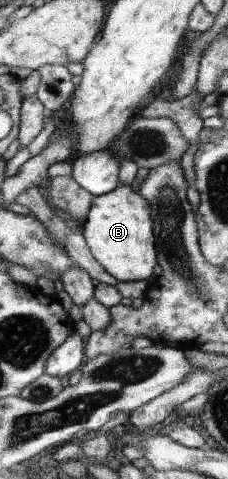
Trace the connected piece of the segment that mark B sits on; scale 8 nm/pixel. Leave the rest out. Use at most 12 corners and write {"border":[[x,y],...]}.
{"border":[[132,186],[94,196],[81,233],[118,281],[158,263],[151,208]]}

